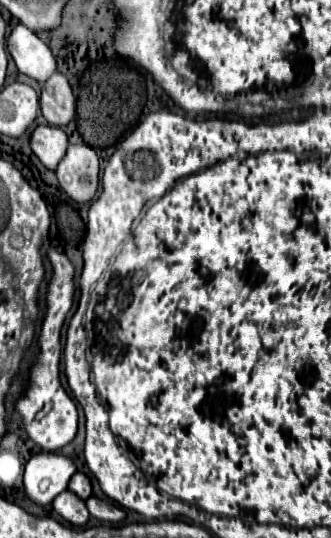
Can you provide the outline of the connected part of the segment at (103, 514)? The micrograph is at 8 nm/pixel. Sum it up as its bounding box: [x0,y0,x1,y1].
[86,498,126,522]

